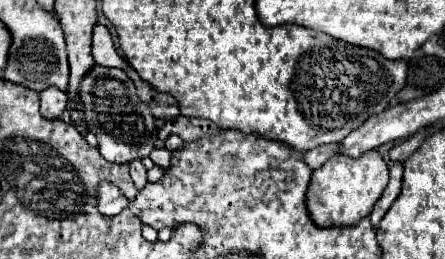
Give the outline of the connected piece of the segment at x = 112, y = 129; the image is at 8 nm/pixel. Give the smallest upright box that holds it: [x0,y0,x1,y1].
[81,66,155,164]

